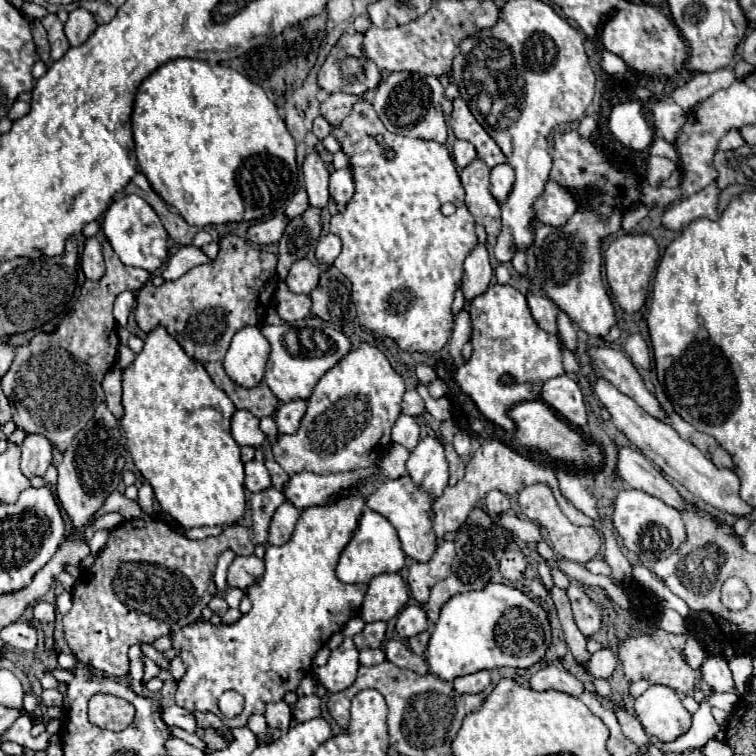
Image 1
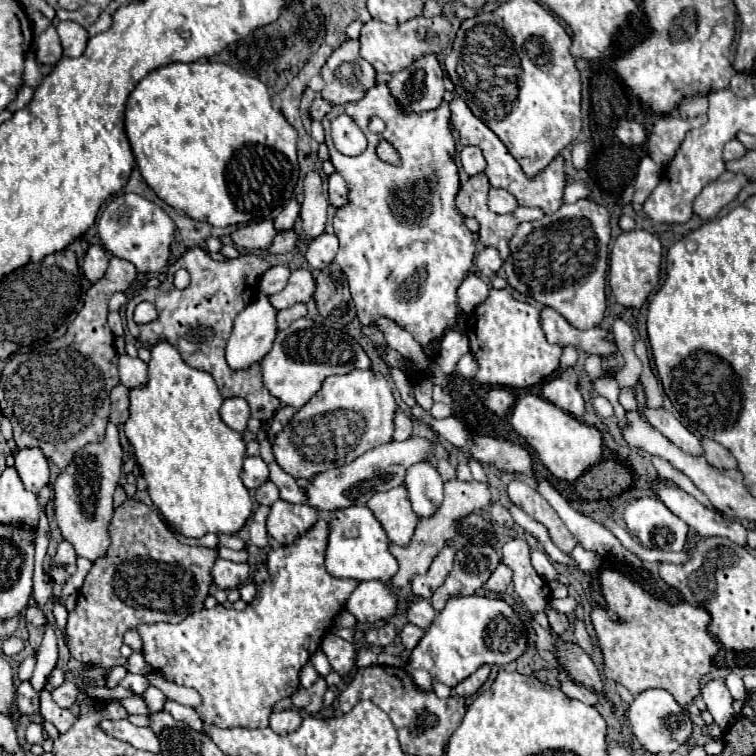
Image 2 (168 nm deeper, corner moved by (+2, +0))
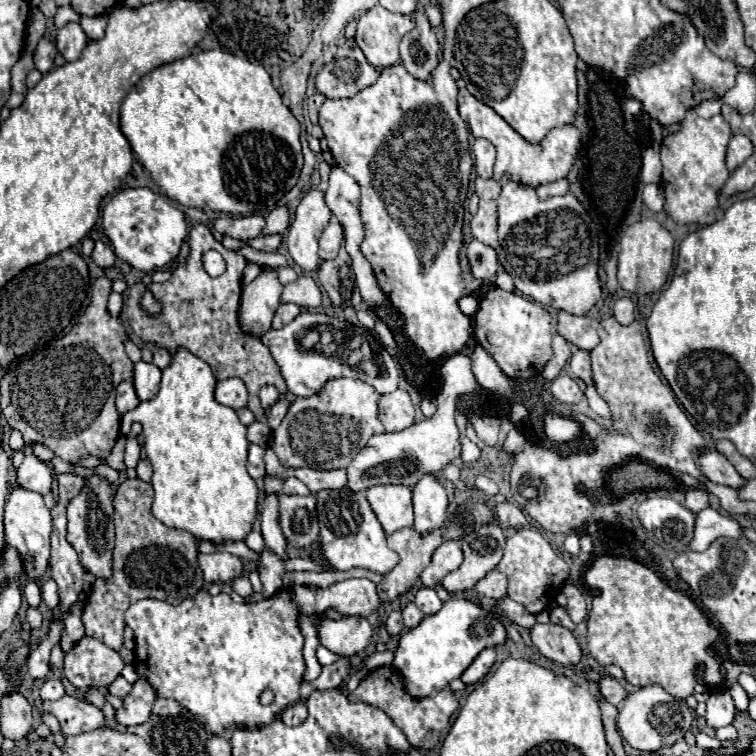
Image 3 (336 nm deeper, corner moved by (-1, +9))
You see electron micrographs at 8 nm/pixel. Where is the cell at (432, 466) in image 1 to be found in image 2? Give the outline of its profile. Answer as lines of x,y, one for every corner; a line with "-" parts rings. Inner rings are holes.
423,460
413,464
405,476
405,486
419,518
427,518
437,512
443,502
443,480
431,462

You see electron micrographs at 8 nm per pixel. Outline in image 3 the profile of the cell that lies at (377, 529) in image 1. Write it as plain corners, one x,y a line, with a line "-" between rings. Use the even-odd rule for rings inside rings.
348,487
318,491
316,511
320,523
320,545
324,557
336,571
350,571
354,567
360,567
384,575
400,561
398,555
388,549
386,533
362,491
350,491

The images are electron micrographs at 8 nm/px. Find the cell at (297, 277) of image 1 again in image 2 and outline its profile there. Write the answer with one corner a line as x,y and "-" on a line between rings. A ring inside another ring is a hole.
297,268
291,272
291,278
287,286
279,292
269,296
269,302
273,304
275,310
289,308
297,302
309,302
315,292
315,280
307,268

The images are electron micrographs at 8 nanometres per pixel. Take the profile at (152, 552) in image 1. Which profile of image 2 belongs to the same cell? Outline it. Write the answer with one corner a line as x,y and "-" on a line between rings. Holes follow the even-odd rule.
127,500
115,510
109,524
109,540
111,544
107,548
107,554
93,562
93,568
89,570
85,584
77,594
77,606
73,612
69,612
65,626
65,642
71,658
81,664
101,664
107,670
115,666
125,666
125,658
121,656
121,644
127,630
137,630
141,624
157,622
177,624
185,620
185,616
199,612
213,584
211,568
219,558
217,548
185,546
177,542
159,512
139,500

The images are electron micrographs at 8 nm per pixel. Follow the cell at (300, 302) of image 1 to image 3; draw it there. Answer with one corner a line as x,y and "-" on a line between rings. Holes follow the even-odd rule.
282,303
276,313
274,313
274,319
272,319
272,329
280,329
288,323
292,323
292,319
296,319
296,315
300,313
302,309
298,305
292,305
292,303

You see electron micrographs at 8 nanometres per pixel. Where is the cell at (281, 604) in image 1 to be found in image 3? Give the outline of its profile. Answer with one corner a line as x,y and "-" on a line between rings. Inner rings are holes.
206,589
178,605
160,599
140,599
130,605
126,623
134,631
134,667
138,675
156,689
158,697
174,699
188,709
192,719
212,735
222,735
234,727
270,725
288,705
300,701
300,683
306,669
302,659
304,637
298,629
298,609
290,593
272,595
258,603
236,603
226,593
214,597
-
264,689
274,691
276,699
272,705
260,705
258,697

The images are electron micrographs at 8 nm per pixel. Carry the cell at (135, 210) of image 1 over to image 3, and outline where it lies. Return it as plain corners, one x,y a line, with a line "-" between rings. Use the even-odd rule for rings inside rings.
148,187
118,191
102,209
102,225
116,255
144,273
168,267
178,257
182,241
188,235
184,213

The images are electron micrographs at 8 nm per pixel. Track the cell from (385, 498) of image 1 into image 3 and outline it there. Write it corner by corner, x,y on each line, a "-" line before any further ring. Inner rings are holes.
374,485
366,499
382,523
386,535
412,527
412,491
404,485

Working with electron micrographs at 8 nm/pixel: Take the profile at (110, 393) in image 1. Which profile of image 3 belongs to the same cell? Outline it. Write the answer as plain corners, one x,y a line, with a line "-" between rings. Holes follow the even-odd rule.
124,381
118,387
118,395
116,395
116,407
120,413
132,411
132,407
136,407
136,403
140,403
140,399
136,397
134,391
134,383
132,381

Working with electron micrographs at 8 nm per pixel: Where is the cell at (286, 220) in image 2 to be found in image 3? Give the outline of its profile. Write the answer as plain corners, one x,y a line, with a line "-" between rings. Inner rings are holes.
276,207
274,211
270,211
270,215
266,217
266,225
264,225
264,235
274,235
274,233
284,233
288,229
290,223
290,213
286,207

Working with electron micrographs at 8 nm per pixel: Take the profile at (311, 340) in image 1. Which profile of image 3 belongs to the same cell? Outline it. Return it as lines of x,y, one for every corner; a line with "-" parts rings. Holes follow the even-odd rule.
300,313
290,325
278,331
266,331
260,341
272,351
276,363
280,365
288,391
298,397
312,397
326,381
338,377
362,379
378,393
396,391
398,369
392,355
374,335
364,335
364,329
354,327
348,321
320,313

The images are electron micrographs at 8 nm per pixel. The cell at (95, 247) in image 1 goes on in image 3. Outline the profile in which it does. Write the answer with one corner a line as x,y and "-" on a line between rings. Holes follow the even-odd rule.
96,241
96,245
94,245
94,253
92,253
92,259
94,259
94,263
96,263
98,267
102,267
102,269
112,267
114,261
116,261
116,255
114,255
112,245
108,245
108,243
104,243
104,241

